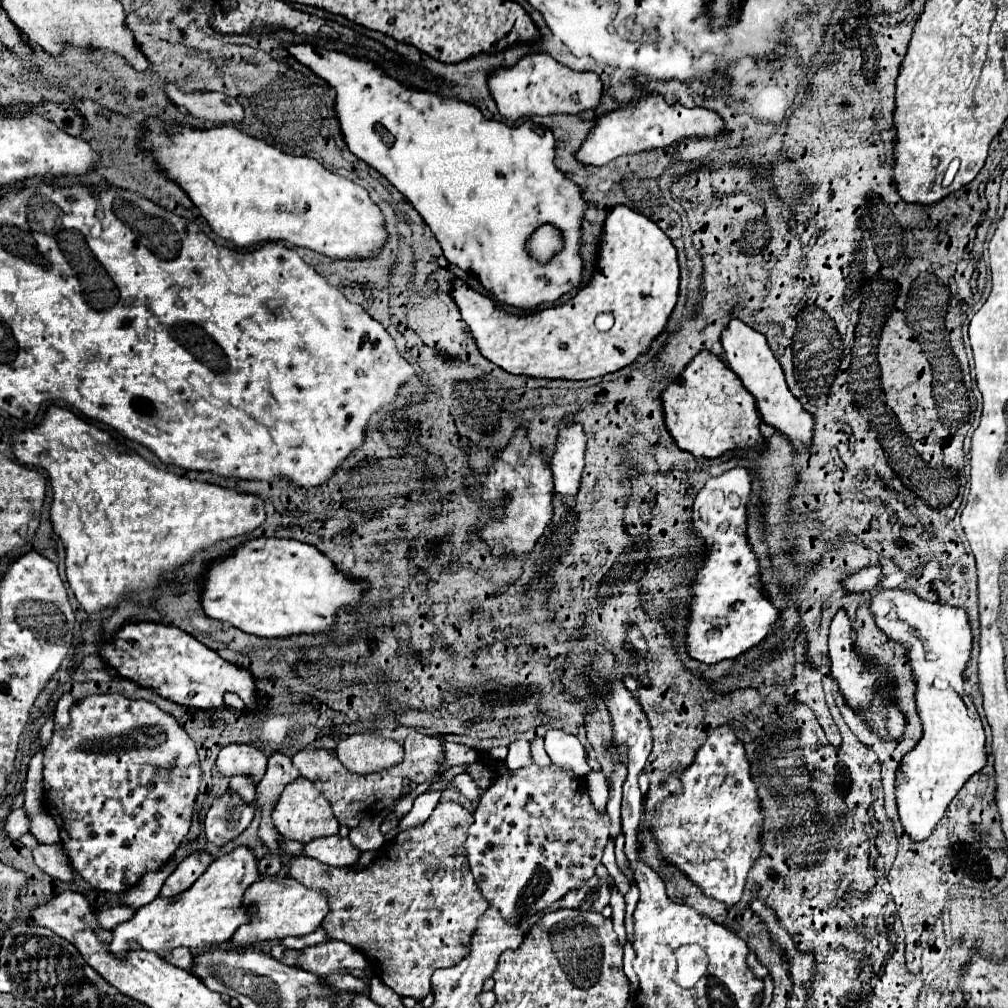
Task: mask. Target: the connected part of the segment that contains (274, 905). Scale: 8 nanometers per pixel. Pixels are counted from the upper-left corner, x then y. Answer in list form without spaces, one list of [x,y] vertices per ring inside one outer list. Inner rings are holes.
[[[264,877],[264,879],[258,879],[256,883],[252,883],[246,893],[244,893],[244,899],[246,903],[252,901],[250,905],[250,921],[246,925],[240,925],[238,931],[232,935],[230,943],[232,947],[246,947],[250,943],[256,943],[256,941],[272,941],[272,939],[284,939],[288,935],[308,935],[312,933],[324,919],[324,915],[328,913],[328,903],[326,903],[326,897],[320,893],[320,891],[314,891],[314,889],[308,889],[304,887],[302,883],[298,883],[296,879],[292,877]]]

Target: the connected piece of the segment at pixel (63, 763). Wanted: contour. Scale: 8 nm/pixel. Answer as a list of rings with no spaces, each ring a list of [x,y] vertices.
[[[112,693],[112,695],[88,695],[86,699],[78,701],[70,709],[70,725],[66,729],[60,729],[60,727],[54,729],[52,741],[44,751],[44,799],[42,799],[42,805],[46,807],[46,813],[54,817],[54,821],[56,821],[56,825],[60,829],[62,847],[64,847],[72,867],[94,889],[122,893],[122,891],[130,889],[132,885],[136,885],[146,873],[160,871],[162,865],[166,865],[172,859],[174,851],[178,849],[178,845],[182,843],[182,839],[190,831],[194,803],[196,803],[196,797],[198,797],[198,791],[200,791],[200,783],[202,783],[202,771],[200,771],[194,741],[188,737],[188,733],[178,725],[178,721],[172,715],[164,713],[154,703],[126,699],[124,695],[118,695],[118,693]]]

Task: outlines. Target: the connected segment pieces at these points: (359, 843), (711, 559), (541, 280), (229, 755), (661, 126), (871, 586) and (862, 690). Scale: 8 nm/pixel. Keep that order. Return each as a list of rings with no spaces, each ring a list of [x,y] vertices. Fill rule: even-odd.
[[[380,813],[378,817],[374,817],[374,821],[364,821],[362,825],[358,825],[358,829],[352,829],[348,835],[350,843],[360,851],[380,849],[384,843],[384,837],[380,835],[378,827],[384,821],[384,817],[386,817],[386,813]]]
[[[736,467],[732,471],[722,473],[720,477],[710,479],[700,493],[696,495],[692,517],[694,517],[694,529],[698,535],[702,535],[708,559],[698,577],[694,579],[692,595],[694,601],[690,605],[690,623],[688,623],[688,653],[690,657],[702,661],[702,663],[718,663],[722,659],[734,659],[742,655],[746,649],[758,645],[768,633],[772,623],[778,619],[778,609],[764,597],[762,585],[760,585],[760,573],[758,573],[758,559],[752,553],[752,547],[746,541],[746,503],[750,497],[750,475],[746,469]]]
[[[286,45],[286,49],[336,89],[336,113],[348,149],[386,177],[412,203],[442,245],[444,257],[452,265],[476,273],[480,285],[492,291],[502,305],[532,311],[542,303],[554,303],[560,295],[570,293],[582,283],[584,261],[580,257],[580,235],[590,205],[582,197],[580,187],[556,167],[556,139],[550,129],[532,121],[508,127],[484,119],[480,109],[460,99],[440,99],[432,93],[406,89],[398,81],[386,77],[374,63],[338,51],[314,49],[310,45]],[[378,125],[388,129],[394,137],[390,145],[378,135]],[[542,223],[554,223],[564,231],[562,253],[546,265],[538,265],[524,251],[524,241]]]
[[[226,745],[216,759],[216,767],[224,777],[246,775],[254,781],[262,779],[266,771],[266,755],[250,745]]]
[[[652,93],[648,97],[642,95],[642,101],[636,107],[618,109],[614,113],[606,113],[604,117],[600,117],[596,127],[582,143],[576,157],[580,163],[586,163],[586,165],[606,165],[612,159],[622,155],[634,155],[634,153],[652,151],[652,149],[668,149],[690,137],[720,139],[724,135],[726,135],[724,119],[716,111],[710,111],[704,107],[688,109],[688,107],[682,107],[680,103],[668,105],[662,97]]]
[[[868,565],[846,575],[842,585],[856,595],[868,597],[876,625],[886,637],[906,649],[912,667],[912,679],[916,685],[914,697],[924,733],[916,747],[902,757],[896,777],[896,805],[906,835],[912,841],[926,841],[964,781],[986,763],[986,735],[980,717],[962,687],[964,667],[972,649],[972,631],[964,609],[930,603],[906,589],[878,589],[880,577],[882,567]]]
[[[838,609],[830,623],[828,635],[828,653],[830,653],[830,677],[838,683],[840,693],[846,699],[846,705],[854,711],[854,715],[862,717],[864,723],[884,741],[892,741],[902,737],[906,729],[906,717],[894,701],[894,681],[888,679],[888,671],[870,661],[866,655],[858,653],[856,633],[852,629],[852,621],[844,609]]]

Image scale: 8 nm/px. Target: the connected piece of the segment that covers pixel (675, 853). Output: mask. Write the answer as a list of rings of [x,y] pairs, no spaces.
[[[730,727],[712,729],[704,747],[696,753],[694,763],[682,773],[680,779],[684,785],[682,795],[666,799],[662,805],[658,805],[656,817],[652,819],[652,831],[658,839],[660,853],[668,863],[674,863],[698,887],[702,887],[704,895],[724,901],[726,905],[734,905],[740,901],[748,869],[762,849],[758,845],[758,837],[762,831],[760,801],[750,779],[750,763],[746,759],[742,741],[732,733]]]

